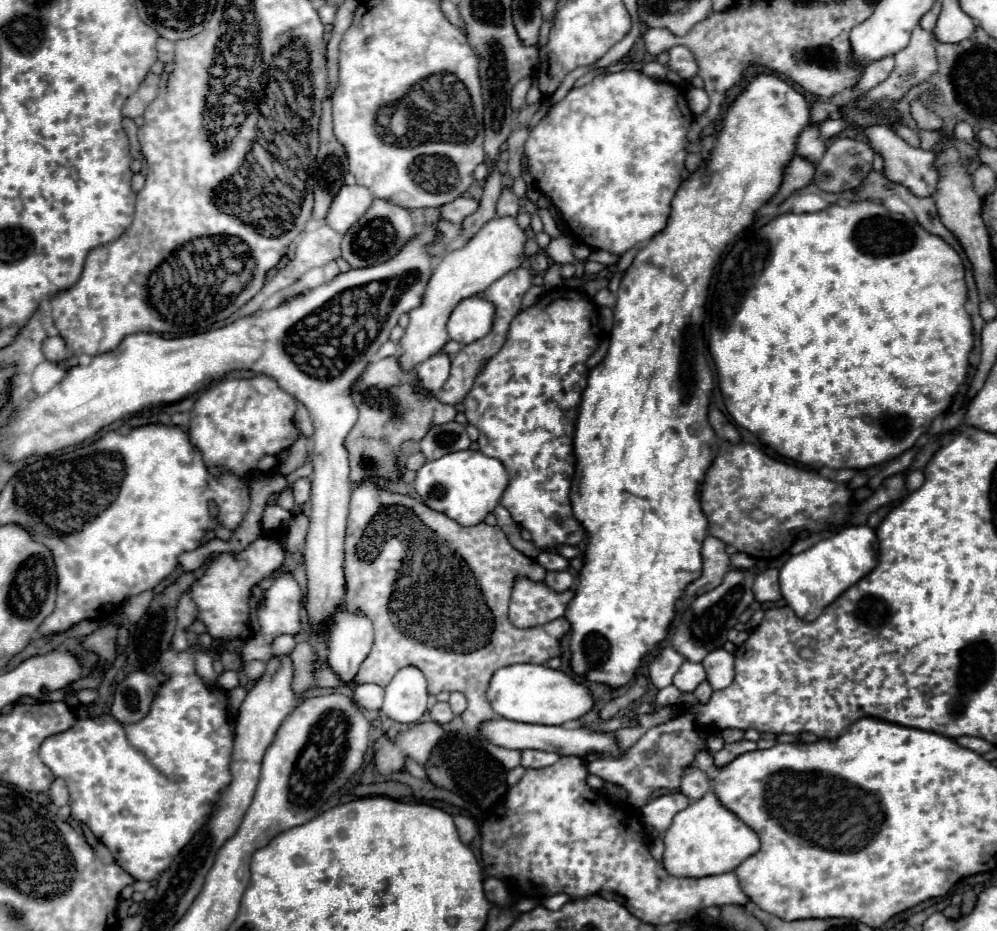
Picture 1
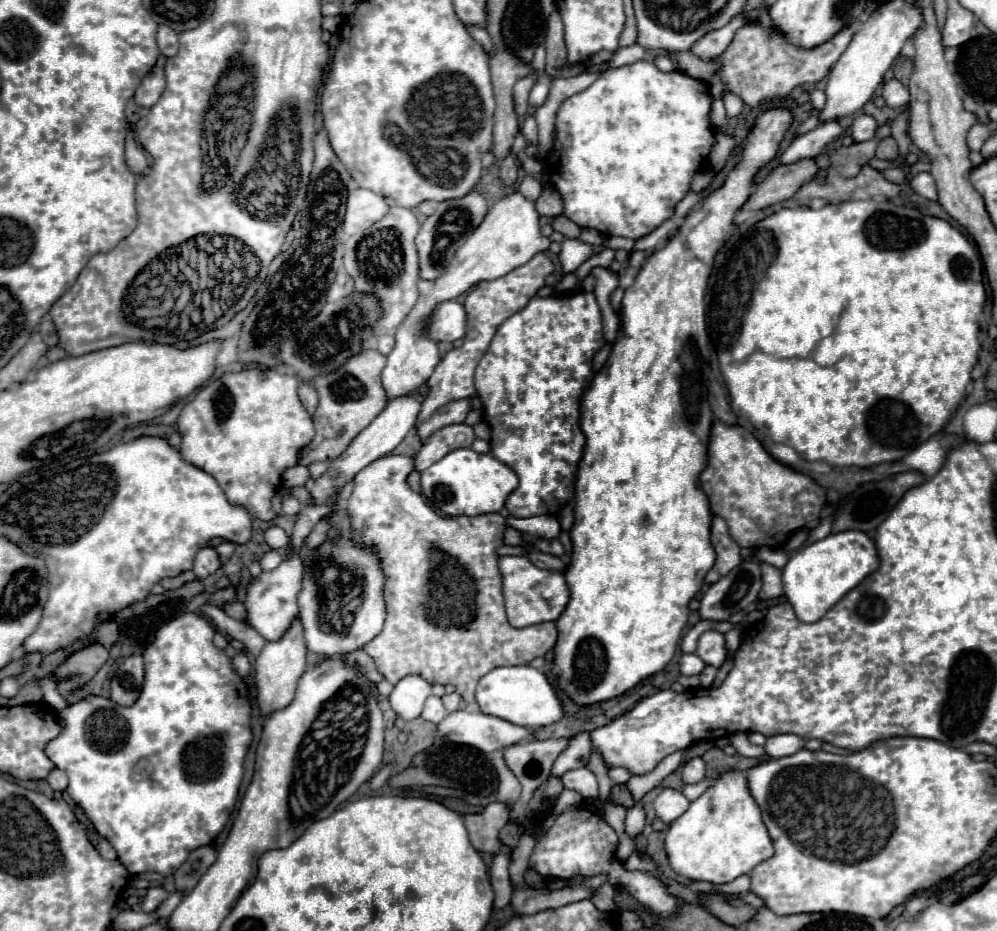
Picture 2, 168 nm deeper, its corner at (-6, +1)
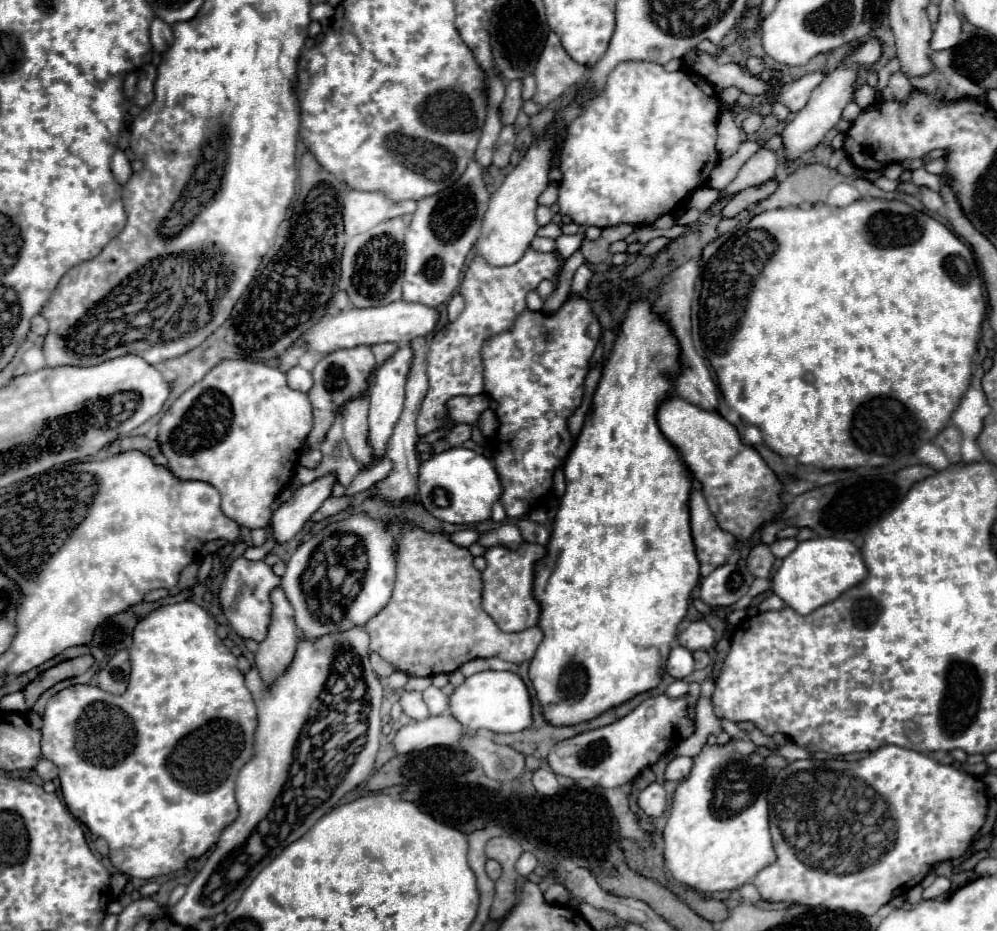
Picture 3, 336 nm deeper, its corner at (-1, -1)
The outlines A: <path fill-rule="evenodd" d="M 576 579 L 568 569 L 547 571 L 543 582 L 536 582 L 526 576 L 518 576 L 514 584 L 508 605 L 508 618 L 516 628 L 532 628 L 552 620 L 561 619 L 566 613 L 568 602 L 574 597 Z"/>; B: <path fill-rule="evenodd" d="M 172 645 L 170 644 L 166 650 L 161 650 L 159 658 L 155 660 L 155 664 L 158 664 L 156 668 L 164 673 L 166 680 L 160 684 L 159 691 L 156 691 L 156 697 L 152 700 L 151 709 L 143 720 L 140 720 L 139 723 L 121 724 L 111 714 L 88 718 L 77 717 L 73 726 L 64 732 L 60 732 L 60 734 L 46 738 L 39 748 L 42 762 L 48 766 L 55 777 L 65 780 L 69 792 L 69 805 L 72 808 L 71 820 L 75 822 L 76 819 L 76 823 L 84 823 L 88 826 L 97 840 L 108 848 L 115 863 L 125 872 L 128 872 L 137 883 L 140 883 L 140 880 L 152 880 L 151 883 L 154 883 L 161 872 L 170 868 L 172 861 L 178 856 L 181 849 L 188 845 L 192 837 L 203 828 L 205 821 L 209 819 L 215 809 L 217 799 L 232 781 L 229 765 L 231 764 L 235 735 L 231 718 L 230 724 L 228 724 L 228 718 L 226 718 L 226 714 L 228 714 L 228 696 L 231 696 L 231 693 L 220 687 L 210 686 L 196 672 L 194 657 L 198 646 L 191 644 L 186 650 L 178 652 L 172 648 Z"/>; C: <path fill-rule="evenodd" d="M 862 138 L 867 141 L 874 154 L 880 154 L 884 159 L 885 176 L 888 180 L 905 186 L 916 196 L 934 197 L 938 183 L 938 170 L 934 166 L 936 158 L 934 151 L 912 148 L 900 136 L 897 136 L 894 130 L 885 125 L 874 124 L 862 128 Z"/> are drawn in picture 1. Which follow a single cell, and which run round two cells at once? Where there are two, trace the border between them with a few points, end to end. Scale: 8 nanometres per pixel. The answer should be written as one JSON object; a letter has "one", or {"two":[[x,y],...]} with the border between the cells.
{"A":{"two":[[543,582],[556,591],[573,588]]},"B":"one","C":"one"}

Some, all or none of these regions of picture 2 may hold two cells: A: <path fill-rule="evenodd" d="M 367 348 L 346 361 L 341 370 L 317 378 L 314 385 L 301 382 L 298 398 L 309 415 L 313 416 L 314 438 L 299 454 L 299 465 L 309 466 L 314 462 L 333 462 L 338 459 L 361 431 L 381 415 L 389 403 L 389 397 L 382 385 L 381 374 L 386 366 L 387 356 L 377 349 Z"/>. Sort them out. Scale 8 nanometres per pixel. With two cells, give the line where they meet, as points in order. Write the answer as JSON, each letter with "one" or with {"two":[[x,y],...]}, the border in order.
{"A":{"two":[[314,385],[318,402],[313,415]]}}

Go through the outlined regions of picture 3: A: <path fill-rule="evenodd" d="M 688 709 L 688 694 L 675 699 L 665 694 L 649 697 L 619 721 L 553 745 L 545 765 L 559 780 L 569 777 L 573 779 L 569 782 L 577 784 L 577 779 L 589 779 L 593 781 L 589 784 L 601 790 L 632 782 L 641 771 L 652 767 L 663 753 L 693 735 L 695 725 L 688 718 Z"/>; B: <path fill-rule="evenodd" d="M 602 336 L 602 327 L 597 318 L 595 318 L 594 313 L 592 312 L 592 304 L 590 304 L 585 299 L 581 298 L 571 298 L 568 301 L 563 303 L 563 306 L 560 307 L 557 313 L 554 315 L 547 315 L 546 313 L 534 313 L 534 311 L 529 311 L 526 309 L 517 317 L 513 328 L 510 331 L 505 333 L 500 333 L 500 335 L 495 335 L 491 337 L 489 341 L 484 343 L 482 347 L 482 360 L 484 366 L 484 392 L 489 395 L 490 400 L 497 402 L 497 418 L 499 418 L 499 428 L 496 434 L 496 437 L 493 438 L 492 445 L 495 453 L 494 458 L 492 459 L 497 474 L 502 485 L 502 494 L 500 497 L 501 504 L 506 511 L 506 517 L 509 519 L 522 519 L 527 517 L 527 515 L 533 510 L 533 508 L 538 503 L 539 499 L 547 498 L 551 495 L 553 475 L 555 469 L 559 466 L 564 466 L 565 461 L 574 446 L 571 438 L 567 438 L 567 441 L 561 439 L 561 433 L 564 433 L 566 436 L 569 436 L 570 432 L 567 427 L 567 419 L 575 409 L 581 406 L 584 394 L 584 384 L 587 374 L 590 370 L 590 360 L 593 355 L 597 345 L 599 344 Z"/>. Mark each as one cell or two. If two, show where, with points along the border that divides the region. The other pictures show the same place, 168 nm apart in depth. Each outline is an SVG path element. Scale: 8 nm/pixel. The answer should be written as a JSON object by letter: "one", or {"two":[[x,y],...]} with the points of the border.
{"A":"one","B":"one"}

